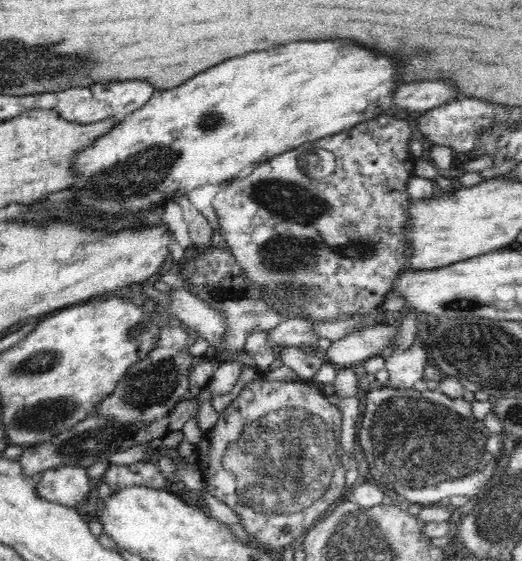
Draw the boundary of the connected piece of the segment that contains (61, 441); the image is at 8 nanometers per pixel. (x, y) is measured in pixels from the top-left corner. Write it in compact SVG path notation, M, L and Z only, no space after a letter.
M97 411L90 412L84 419L84 423L78 423L69 429L63 436L54 436L52 439L26 446L17 463L22 466L23 476L33 477L41 474L46 469L54 469L62 465L72 465L76 467L90 467L96 463L108 460L113 453L126 451L129 447L149 442L152 439L163 438L170 432L168 429L169 415L158 417L152 423L132 423L124 425L113 419L104 419Z

